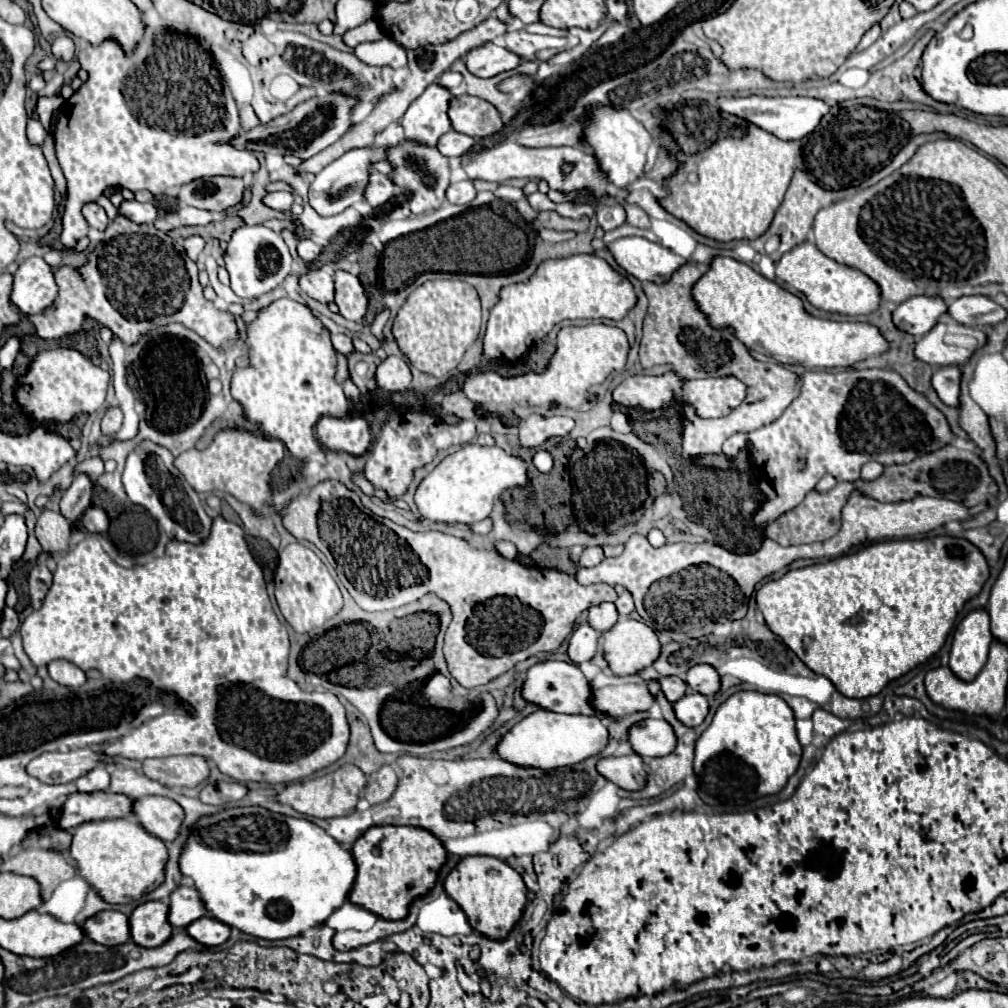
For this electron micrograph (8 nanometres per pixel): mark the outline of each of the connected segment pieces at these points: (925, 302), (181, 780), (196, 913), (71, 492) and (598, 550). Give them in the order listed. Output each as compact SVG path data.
M920 295L920 297L910 297L902 305L898 305L898 309L894 309L894 323L898 329L922 337L944 315L948 315L948 305L942 297Z
M198 755L146 759L142 765L144 775L168 787L196 787L208 779L208 763Z
M182 885L180 889L176 889L170 895L170 915L168 921L176 927L176 929L184 929L190 923L194 923L196 919L206 915L206 907L204 901L200 899L196 887L188 887Z
M80 473L72 481L72 485L62 493L60 513L68 521L76 521L90 507L90 495L92 495L92 479L86 473Z
M598 545L586 548L582 554L582 563L589 565L589 567L598 565L604 559L603 549L602 547L598 547Z

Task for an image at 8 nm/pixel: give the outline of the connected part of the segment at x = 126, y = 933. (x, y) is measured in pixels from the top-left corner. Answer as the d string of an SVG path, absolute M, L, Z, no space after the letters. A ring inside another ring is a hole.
M102 911L90 917L82 927L88 939L108 947L124 945L130 941L130 919L118 911Z

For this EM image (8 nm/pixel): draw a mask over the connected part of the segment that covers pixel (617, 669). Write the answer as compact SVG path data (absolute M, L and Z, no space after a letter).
M622 617L608 633L602 633L602 649L612 673L634 675L658 659L660 641L642 621Z

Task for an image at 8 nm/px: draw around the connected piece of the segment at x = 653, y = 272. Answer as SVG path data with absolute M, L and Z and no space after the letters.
M622 237L608 243L618 265L642 283L666 283L676 269L688 263L684 257L672 253L660 243L642 237Z

